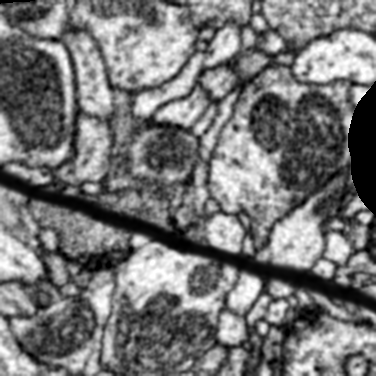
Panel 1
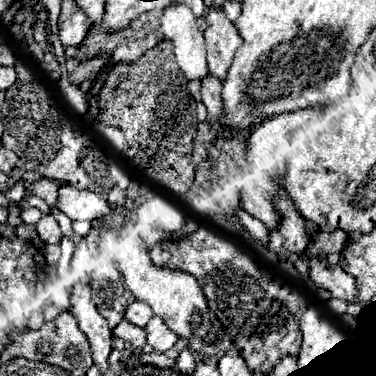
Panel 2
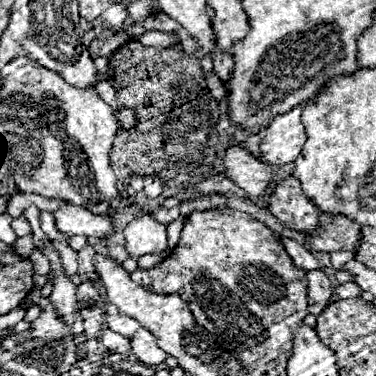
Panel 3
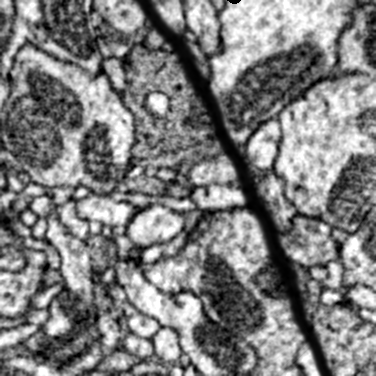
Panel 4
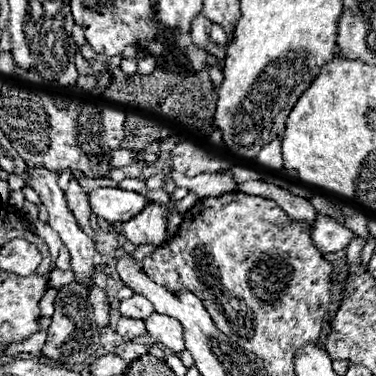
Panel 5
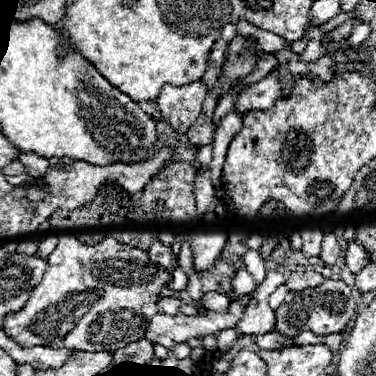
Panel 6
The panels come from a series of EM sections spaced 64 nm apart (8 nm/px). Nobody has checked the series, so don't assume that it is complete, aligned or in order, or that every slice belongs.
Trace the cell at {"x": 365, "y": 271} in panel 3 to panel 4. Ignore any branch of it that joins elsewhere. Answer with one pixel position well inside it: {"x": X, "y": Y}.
{"x": 362, "y": 296}

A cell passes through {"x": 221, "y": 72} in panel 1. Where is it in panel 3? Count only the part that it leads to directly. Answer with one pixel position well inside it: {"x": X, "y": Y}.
{"x": 293, "y": 212}

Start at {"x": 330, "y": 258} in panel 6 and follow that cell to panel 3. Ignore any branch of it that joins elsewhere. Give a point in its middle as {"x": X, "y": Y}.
{"x": 114, "y": 343}

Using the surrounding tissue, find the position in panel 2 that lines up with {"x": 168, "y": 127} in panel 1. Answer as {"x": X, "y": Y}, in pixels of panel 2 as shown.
{"x": 252, "y": 195}

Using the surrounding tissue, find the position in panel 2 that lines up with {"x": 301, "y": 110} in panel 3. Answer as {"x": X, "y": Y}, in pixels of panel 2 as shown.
{"x": 284, "y": 123}

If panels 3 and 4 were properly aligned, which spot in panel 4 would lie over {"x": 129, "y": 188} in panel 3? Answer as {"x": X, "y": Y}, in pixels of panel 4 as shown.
{"x": 144, "y": 176}

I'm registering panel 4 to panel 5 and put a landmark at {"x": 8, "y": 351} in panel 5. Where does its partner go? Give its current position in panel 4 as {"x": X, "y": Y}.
{"x": 2, "y": 343}

